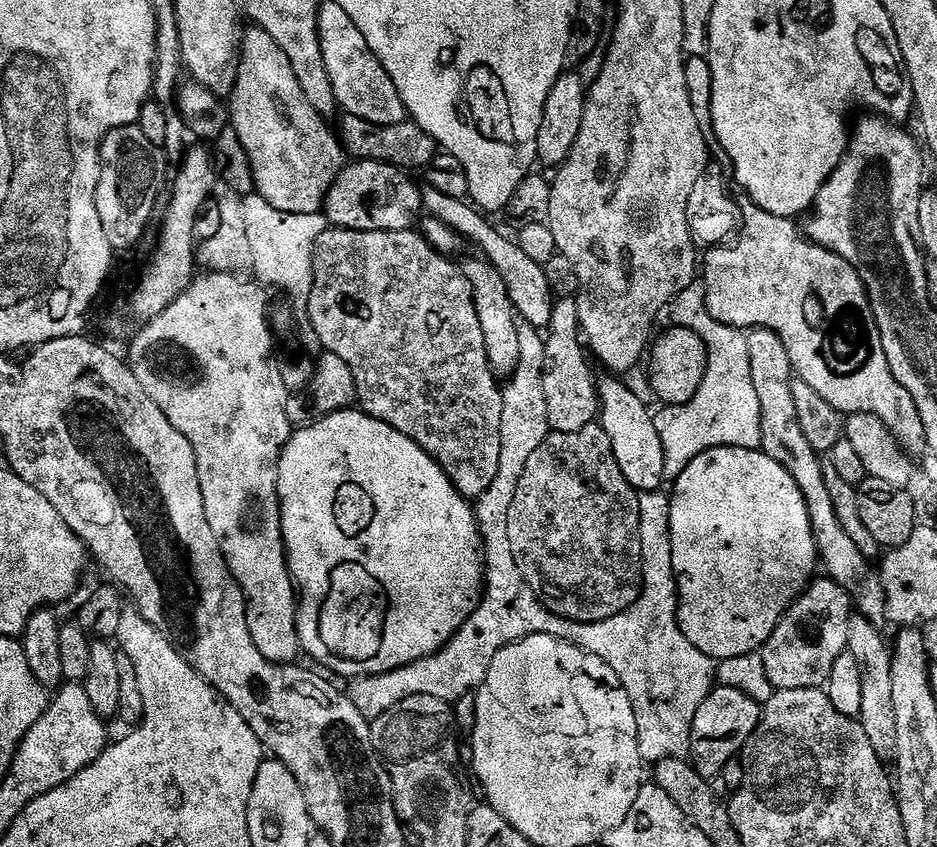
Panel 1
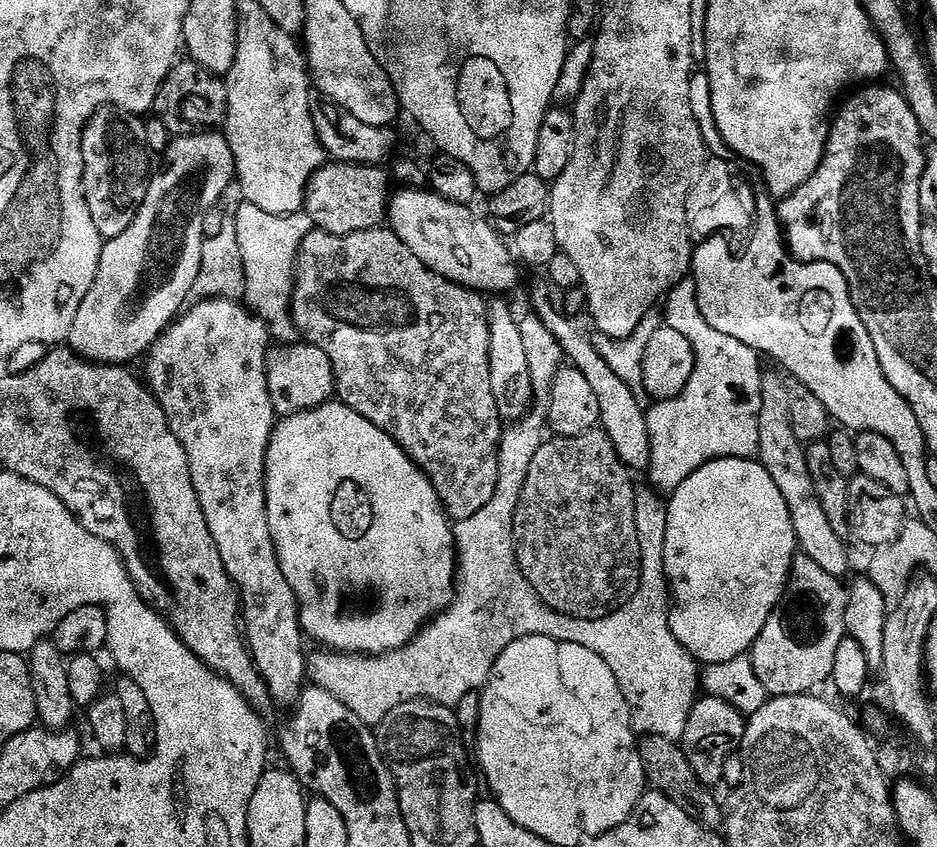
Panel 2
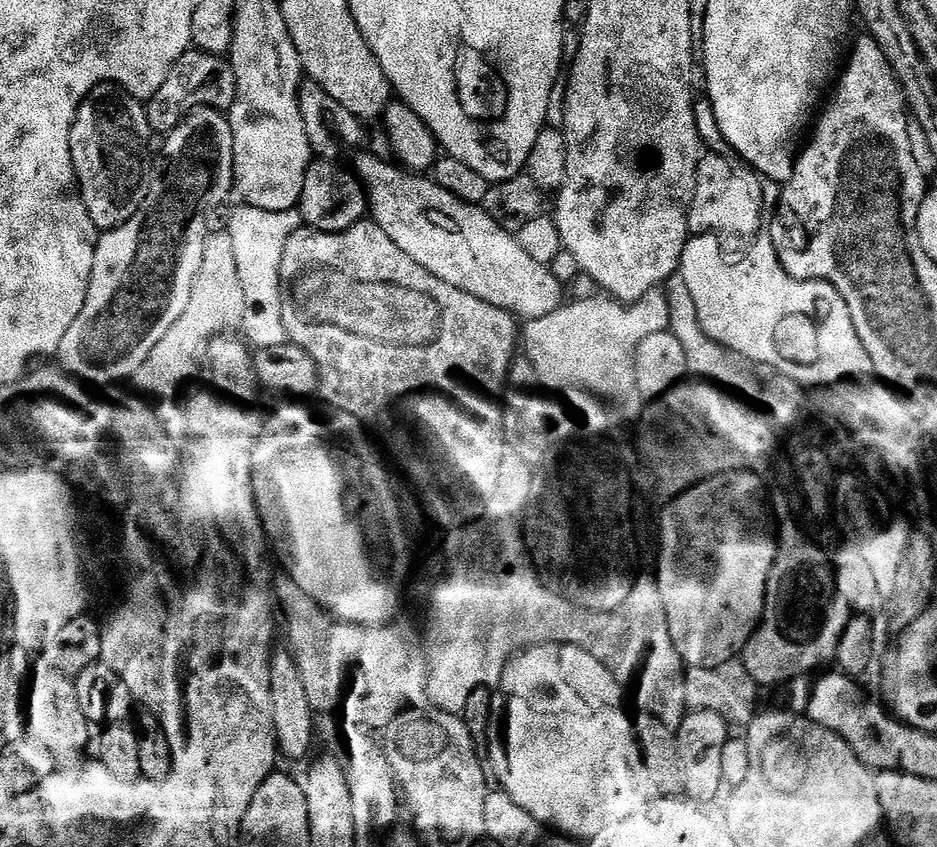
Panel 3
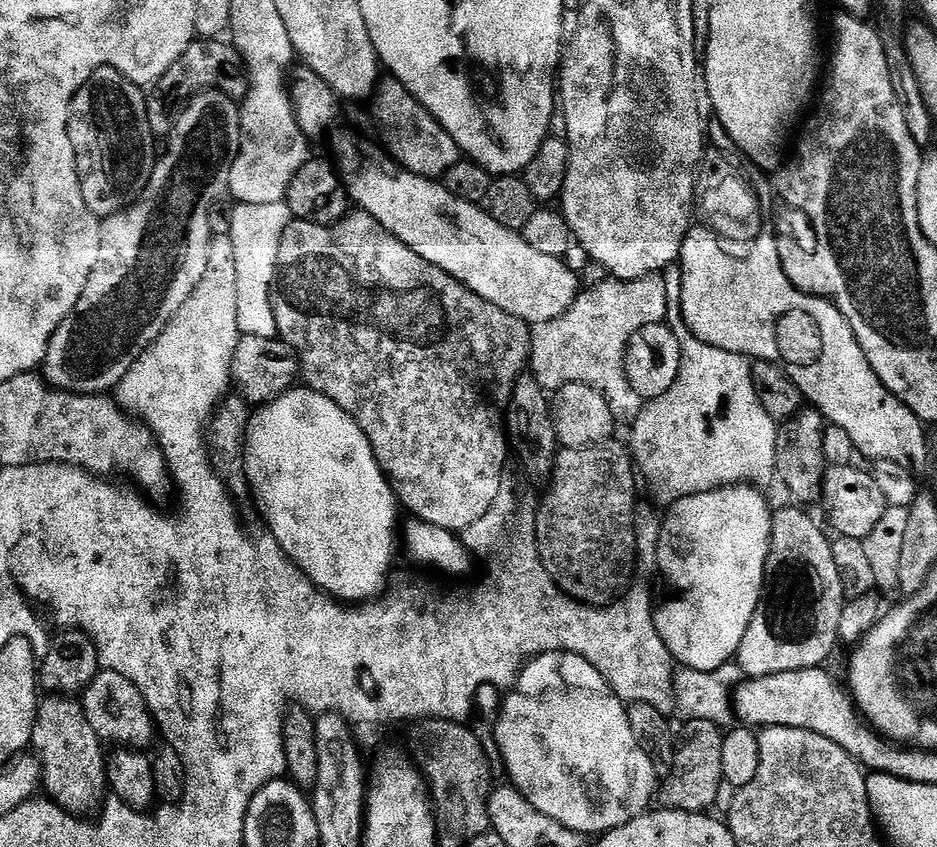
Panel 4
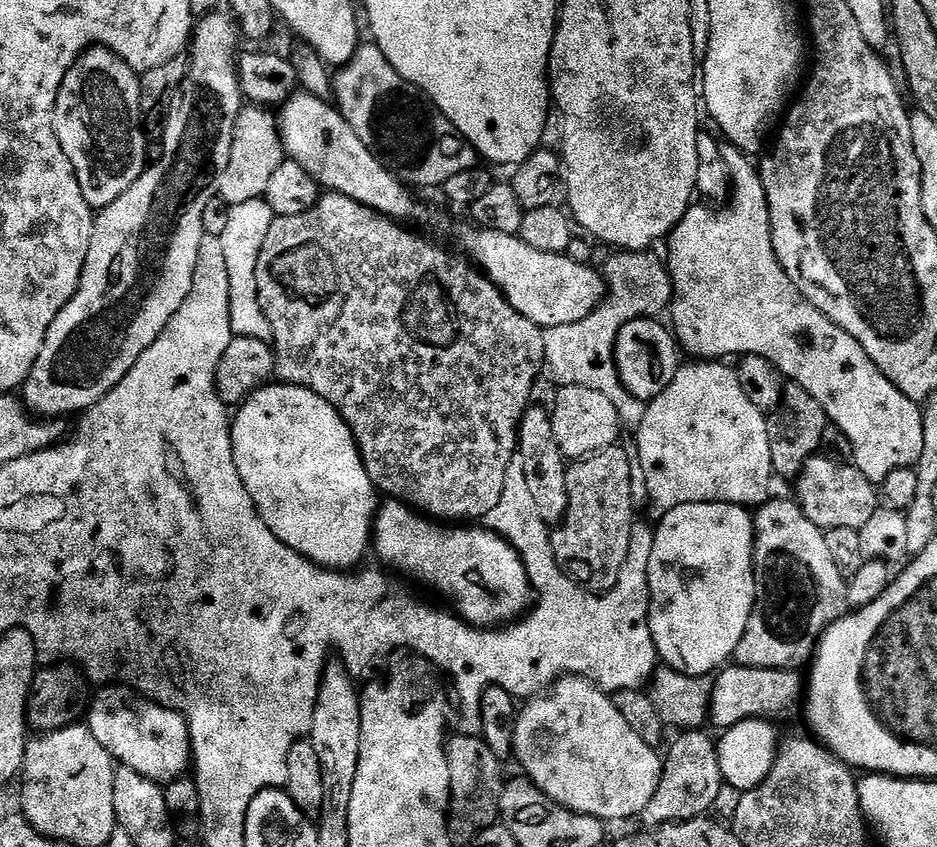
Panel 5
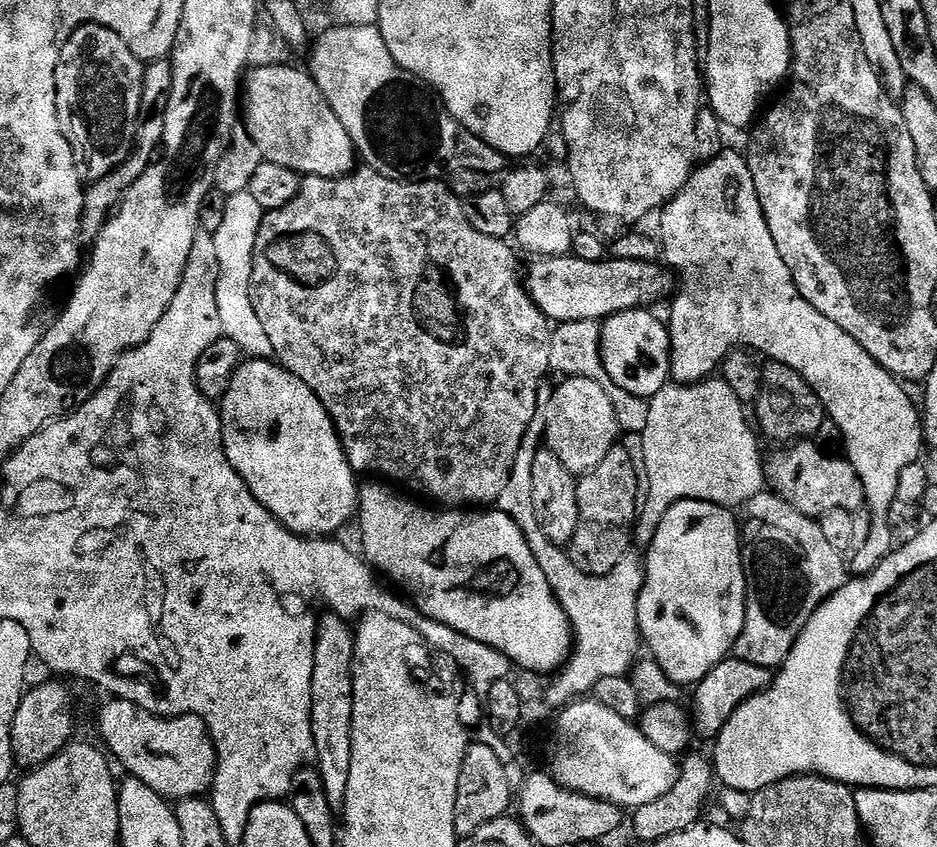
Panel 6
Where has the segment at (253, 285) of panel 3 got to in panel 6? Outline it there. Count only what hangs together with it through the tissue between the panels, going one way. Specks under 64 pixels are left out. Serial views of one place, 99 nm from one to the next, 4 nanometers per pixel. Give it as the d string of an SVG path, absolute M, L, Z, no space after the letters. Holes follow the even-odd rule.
M239 192L223 201L224 213L212 237L218 254L218 314L222 318L222 333L227 339L238 342L241 353L258 360L272 360L276 355L266 329L254 311L252 301L252 275L254 274L254 246L262 226L264 211L258 206L254 194Z

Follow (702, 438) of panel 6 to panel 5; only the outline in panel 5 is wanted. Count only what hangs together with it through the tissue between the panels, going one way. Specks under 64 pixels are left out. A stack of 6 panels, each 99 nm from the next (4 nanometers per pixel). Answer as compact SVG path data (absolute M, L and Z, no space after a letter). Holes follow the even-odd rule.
M697 359L681 363L674 382L648 404L646 418L635 429L636 448L640 451L638 468L644 471L644 488L652 503L653 517L670 514L683 504L742 504L759 506L768 499L774 481L768 416L746 398L735 367L715 360Z

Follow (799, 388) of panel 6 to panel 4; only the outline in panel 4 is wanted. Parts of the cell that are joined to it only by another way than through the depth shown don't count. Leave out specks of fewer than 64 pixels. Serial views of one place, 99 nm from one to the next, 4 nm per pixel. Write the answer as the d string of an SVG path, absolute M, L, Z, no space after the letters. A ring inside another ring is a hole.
M811 406L801 407L788 420L783 421L776 430L776 480L784 483L784 488L793 496L795 503L809 506L821 499L824 485L826 463L823 456L823 434L826 427L823 412Z

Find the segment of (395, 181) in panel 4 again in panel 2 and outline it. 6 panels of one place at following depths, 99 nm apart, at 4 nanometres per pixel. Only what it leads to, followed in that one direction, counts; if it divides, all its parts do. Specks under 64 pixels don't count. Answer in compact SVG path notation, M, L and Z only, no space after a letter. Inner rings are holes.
M409 187L397 191L388 205L387 223L427 268L463 288L481 294L508 294L504 292L520 280L521 269L514 263L509 245L508 248L504 245L505 237L484 216L442 198L437 192Z

